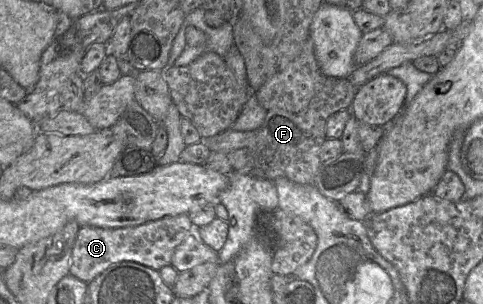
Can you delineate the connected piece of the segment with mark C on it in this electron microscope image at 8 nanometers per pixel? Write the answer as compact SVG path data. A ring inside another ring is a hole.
M189 214L164 216L138 226L122 228L80 227L72 250L69 273L89 283L113 264L134 261L159 271L170 265L175 248L190 234L194 225Z

